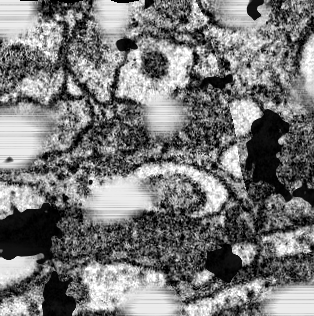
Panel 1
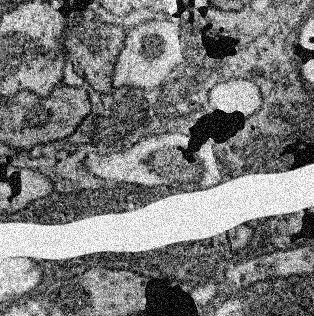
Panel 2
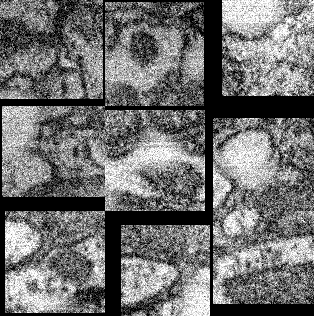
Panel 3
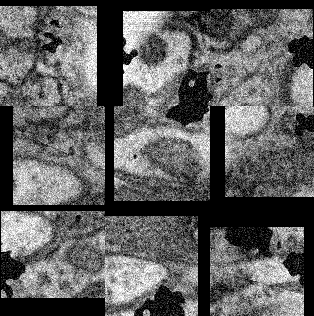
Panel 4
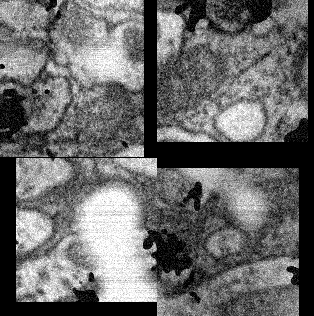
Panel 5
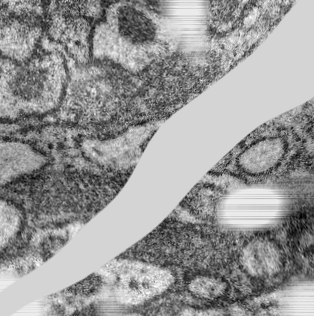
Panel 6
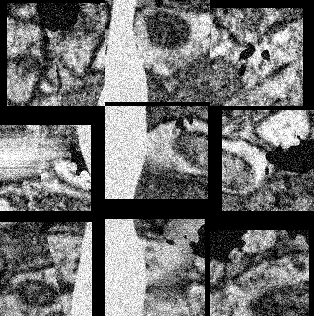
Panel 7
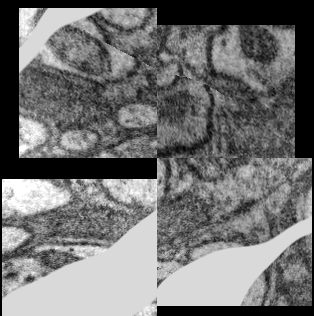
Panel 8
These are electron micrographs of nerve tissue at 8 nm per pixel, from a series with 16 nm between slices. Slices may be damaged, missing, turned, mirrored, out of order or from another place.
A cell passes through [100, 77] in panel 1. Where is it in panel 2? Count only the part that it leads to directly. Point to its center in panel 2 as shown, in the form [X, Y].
[93, 46]

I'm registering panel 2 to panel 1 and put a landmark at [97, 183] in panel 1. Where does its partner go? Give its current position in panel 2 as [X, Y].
[95, 163]

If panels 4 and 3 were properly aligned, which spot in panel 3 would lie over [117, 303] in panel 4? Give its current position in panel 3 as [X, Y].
[128, 304]

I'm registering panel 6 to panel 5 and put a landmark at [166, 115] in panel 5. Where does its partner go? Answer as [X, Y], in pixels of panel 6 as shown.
[155, 109]

